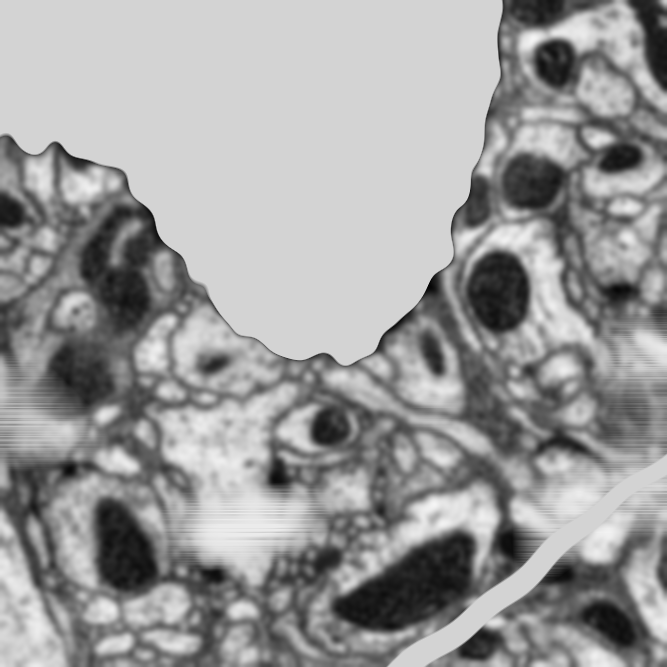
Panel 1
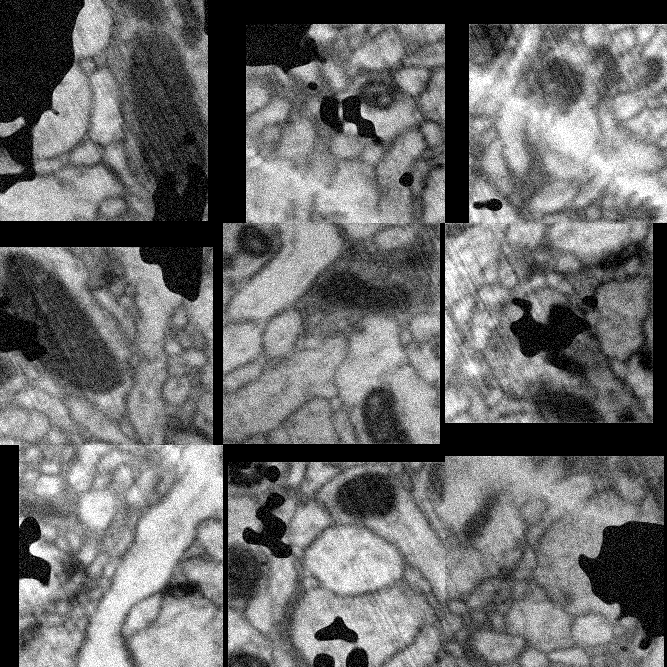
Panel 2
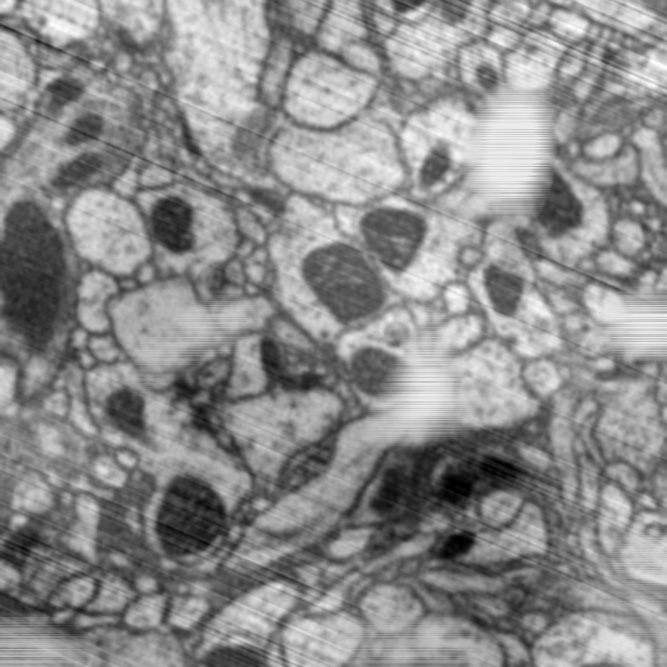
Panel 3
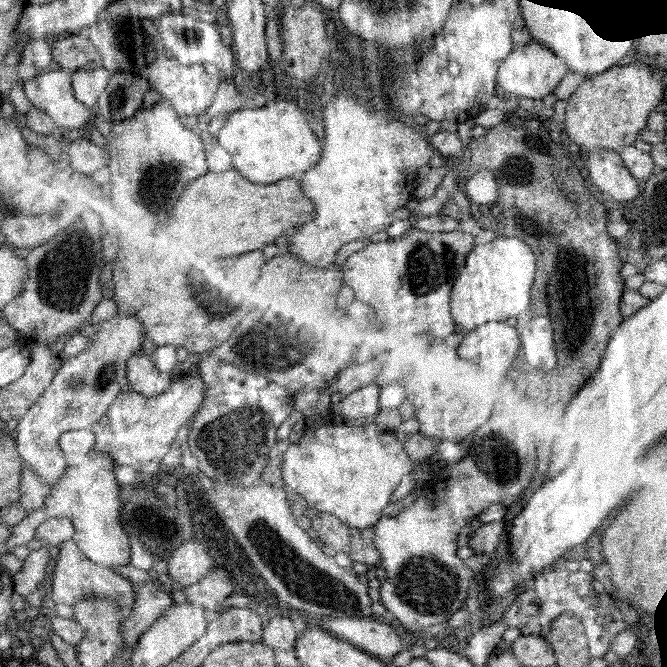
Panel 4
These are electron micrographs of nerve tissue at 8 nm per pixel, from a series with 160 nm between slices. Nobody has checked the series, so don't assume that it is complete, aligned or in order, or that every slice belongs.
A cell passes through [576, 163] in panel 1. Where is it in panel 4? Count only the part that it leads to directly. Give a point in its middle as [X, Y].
[133, 46]

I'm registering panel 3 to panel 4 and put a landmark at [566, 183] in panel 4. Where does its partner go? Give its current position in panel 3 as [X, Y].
[31, 132]

